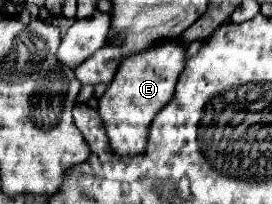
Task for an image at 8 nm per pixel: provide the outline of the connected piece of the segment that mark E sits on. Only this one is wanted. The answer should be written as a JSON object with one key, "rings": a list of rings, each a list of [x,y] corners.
{"rings":[[[180,39],[160,41],[146,51],[138,51],[122,59],[112,83],[98,101],[98,113],[110,137],[114,153],[142,153],[146,147],[148,127],[154,115],[172,99],[176,81],[186,63],[186,45]]]}

